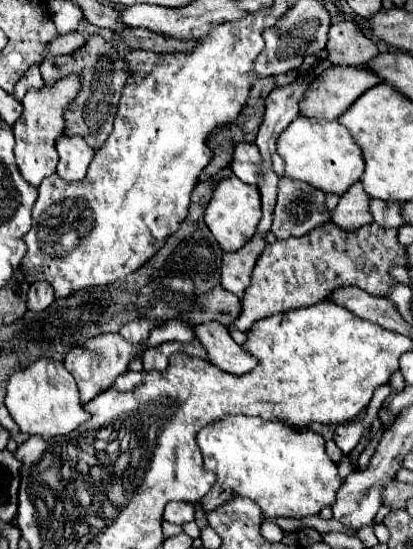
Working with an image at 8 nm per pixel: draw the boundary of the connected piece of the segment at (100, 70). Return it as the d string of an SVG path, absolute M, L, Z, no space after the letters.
M94 35L86 41L82 49L78 49L72 55L62 55L62 57L50 57L40 65L44 83L54 83L56 79L62 79L68 73L78 73L82 75L82 91L74 99L74 103L66 109L66 135L82 135L88 145L94 149L100 149L106 137L112 133L112 121L116 117L116 107L118 99L122 93L122 87L128 77L128 67L122 55L116 51L116 47L102 37Z

